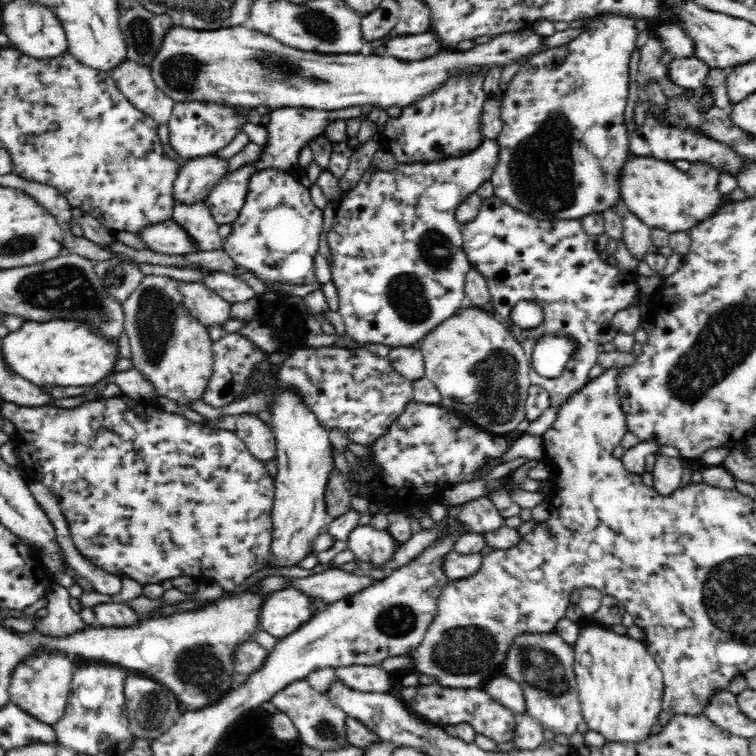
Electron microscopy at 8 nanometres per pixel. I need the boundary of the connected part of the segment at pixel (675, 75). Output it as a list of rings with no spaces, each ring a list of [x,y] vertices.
[[[696,58],[672,59],[668,64],[668,77],[680,87],[701,91],[710,72],[706,62]]]

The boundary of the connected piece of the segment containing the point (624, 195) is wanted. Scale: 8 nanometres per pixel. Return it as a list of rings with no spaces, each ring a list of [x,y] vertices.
[[[630,154],[622,167],[619,180],[619,195],[629,212],[651,229],[662,229],[669,233],[689,231],[709,219],[727,199],[718,191],[718,169],[706,161],[692,163],[688,172],[682,172],[670,161]]]

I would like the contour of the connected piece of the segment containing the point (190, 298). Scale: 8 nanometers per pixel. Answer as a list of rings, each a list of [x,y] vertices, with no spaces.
[[[179,281],[179,291],[189,314],[200,324],[206,325],[206,328],[216,324],[223,326],[230,320],[231,303],[206,288],[204,283]]]

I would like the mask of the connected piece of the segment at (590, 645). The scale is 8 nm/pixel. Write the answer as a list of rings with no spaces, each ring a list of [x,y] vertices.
[[[585,625],[579,630],[578,638],[573,644],[575,652],[575,679],[578,697],[581,702],[581,713],[589,730],[604,736],[606,742],[635,743],[646,740],[652,727],[658,723],[658,714],[662,712],[662,701],[665,684],[663,673],[647,651],[645,644],[629,637],[627,634],[616,633],[602,625]]]

